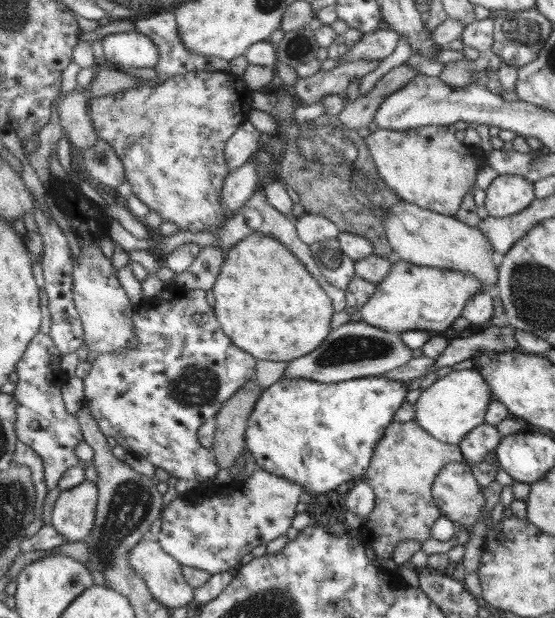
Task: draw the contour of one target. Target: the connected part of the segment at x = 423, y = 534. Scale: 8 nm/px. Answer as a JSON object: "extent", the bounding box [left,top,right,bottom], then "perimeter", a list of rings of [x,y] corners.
{"extent":[358,421,464,559],"perimeter":[[[393,421],[386,426],[382,439],[376,444],[370,466],[363,475],[363,481],[375,493],[375,506],[358,528],[363,543],[374,549],[376,557],[392,559],[394,548],[404,539],[423,542],[431,538],[430,528],[443,516],[434,503],[431,487],[440,469],[448,463],[464,463],[459,445],[432,437],[414,421]]]}

